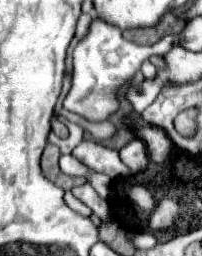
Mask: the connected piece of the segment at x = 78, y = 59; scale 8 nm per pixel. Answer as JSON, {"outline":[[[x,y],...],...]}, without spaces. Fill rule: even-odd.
{"outline":[[[93,17],[87,35],[75,45],[73,49],[73,87],[69,91],[69,95],[63,101],[63,107],[67,111],[73,111],[81,117],[85,117],[87,121],[105,121],[117,107],[117,89],[125,83],[133,81],[133,75],[139,71],[143,59],[153,57],[153,55],[165,55],[174,46],[179,44],[178,35],[167,35],[160,41],[149,47],[131,43],[127,39],[123,39],[121,29],[99,19]]]}

